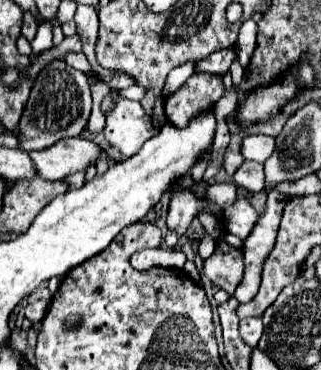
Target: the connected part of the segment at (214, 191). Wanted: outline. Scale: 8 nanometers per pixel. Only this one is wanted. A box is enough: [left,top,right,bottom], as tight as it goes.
[206,183,237,208]

